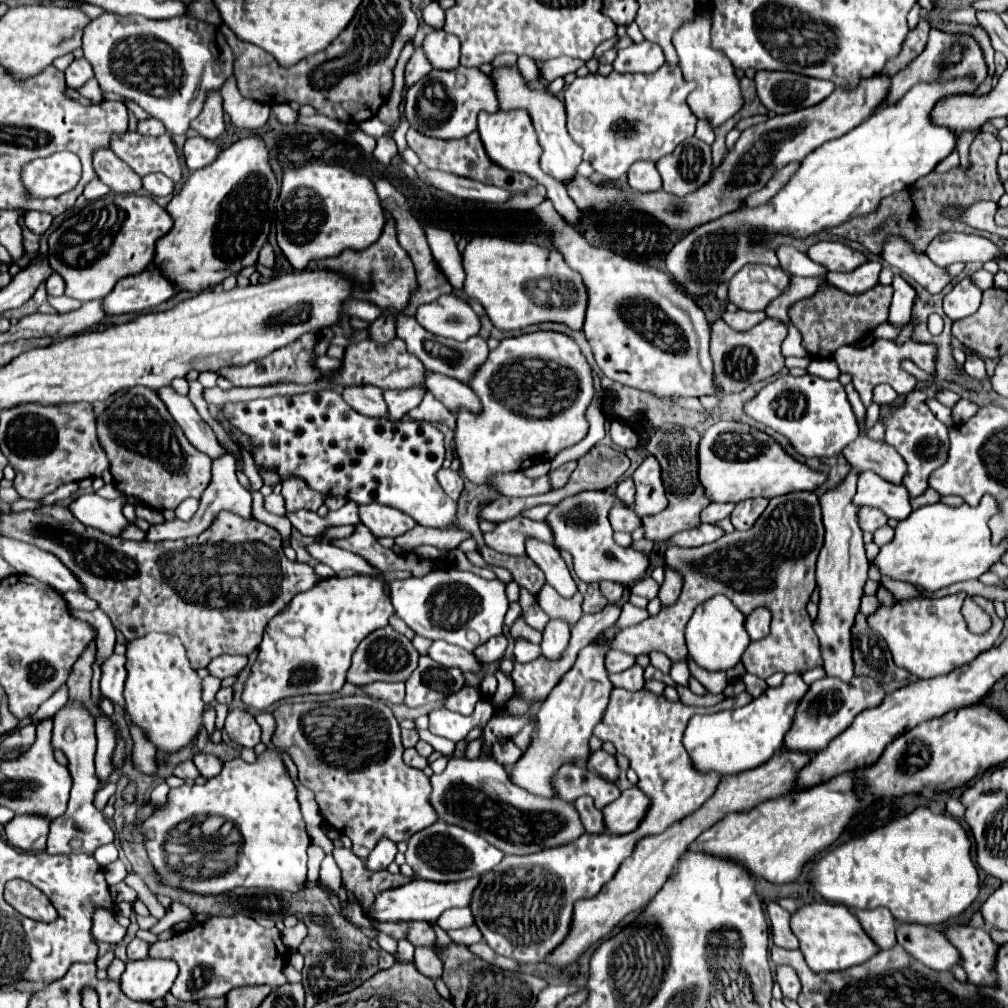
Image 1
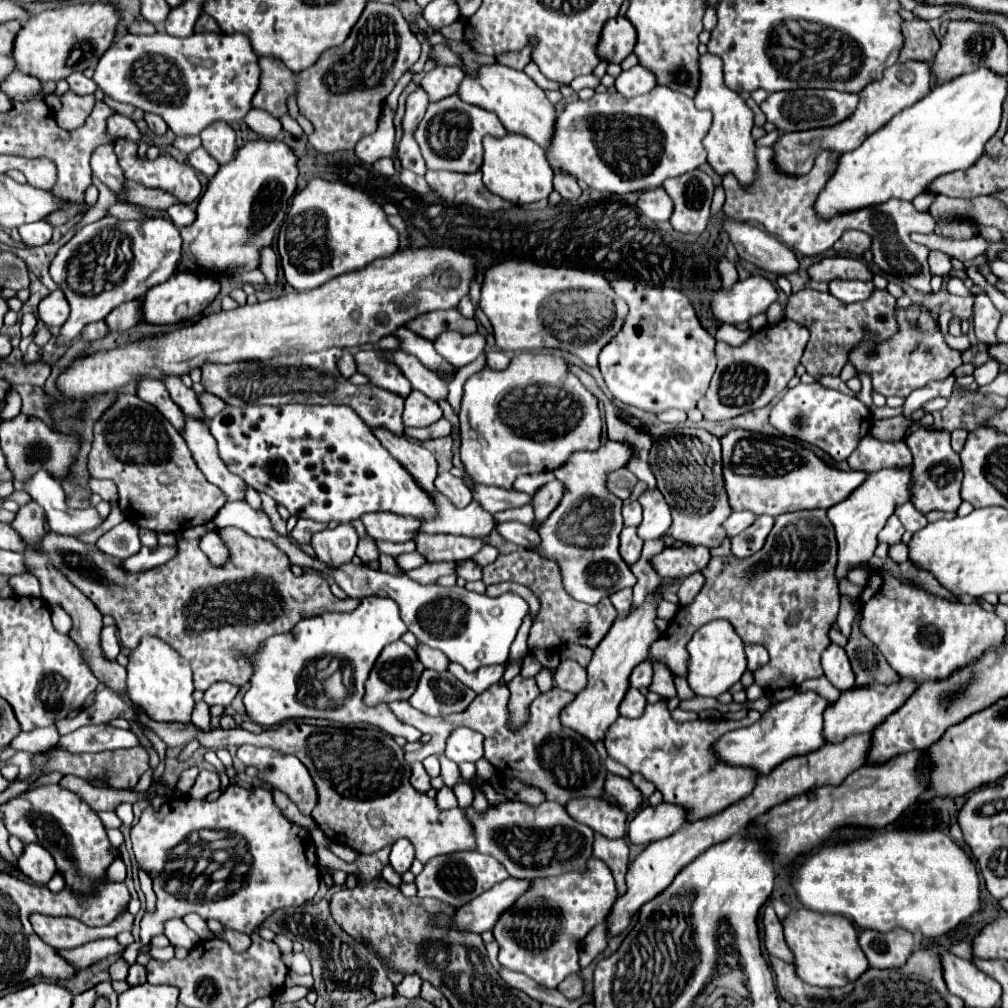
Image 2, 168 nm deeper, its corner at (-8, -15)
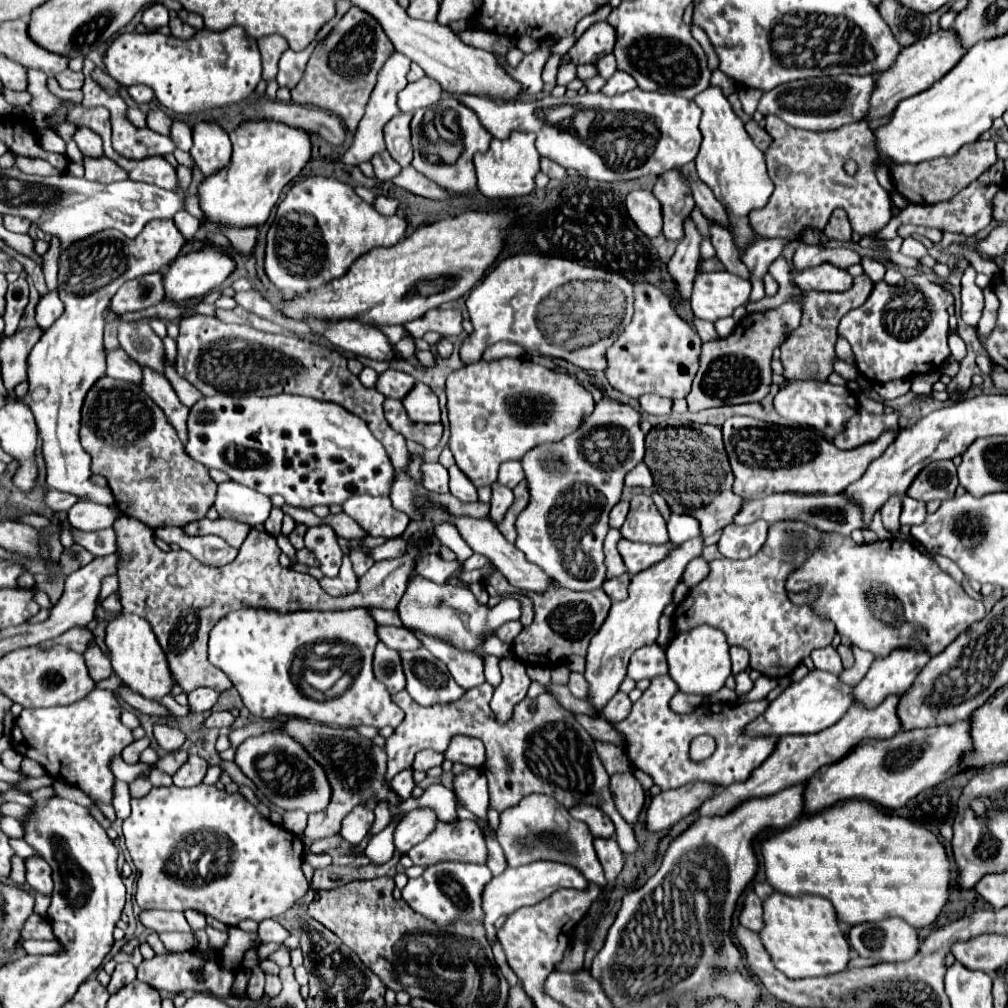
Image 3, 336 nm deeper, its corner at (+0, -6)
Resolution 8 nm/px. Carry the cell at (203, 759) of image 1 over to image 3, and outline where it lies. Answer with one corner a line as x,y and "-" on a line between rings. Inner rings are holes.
189,756
189,760
173,774
173,784
181,788
191,788
203,782
207,772
207,762
199,756

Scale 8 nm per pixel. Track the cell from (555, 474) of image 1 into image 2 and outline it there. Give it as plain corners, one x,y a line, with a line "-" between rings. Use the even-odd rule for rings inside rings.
551,481
547,485
543,485
537,493
535,493
535,503
533,503
533,509
535,509
535,521
541,523
543,519
547,519
555,507
561,503
563,495
565,495
565,487
561,481

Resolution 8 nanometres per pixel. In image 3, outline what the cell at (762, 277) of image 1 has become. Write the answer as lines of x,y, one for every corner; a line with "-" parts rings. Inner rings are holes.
727,270
697,274
691,308
697,318
715,322
731,316
737,306
745,306
749,302
749,294
751,282

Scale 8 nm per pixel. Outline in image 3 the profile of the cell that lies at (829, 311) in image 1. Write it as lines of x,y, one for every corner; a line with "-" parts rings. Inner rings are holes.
859,276
853,280
853,286
845,292
807,292
799,300
803,300
803,322
797,330
791,332
787,342
781,346
781,364
785,380
827,380
833,372
831,358
835,356
835,340
837,326
841,318
851,310
863,306
867,296
873,290
873,282
869,276

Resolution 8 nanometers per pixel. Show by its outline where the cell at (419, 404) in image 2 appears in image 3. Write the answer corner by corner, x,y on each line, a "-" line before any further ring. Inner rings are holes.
417,382
415,390
411,390
411,394
407,394
407,398
403,398
403,406
405,406
409,418
415,422
433,424
433,422
441,420
439,400
427,384

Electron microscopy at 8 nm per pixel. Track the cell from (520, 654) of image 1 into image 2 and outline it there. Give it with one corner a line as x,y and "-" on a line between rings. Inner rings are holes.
543,667
543,669
535,675
535,679
537,679
537,685
539,685
541,691
553,689
553,675
551,675
551,671
549,671
547,667

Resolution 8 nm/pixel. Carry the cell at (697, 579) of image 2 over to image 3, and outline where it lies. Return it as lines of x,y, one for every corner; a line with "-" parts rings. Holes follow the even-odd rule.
697,558
695,562
691,562
683,574
683,582
691,588
697,586
701,580
705,580
709,574
709,564
703,558

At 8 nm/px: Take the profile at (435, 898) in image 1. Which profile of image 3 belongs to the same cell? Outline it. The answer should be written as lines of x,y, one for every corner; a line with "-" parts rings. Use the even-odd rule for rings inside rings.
537,860
519,868
507,868
501,876
493,878
491,884
487,884
487,890
483,892
483,910
485,910
486,937
490,945
497,940
497,930
494,928
495,922
501,916
513,914
521,906
533,906
539,904
541,900
549,898
553,892
569,888
569,890
587,890
589,882
581,876
581,872
569,864
561,862
549,862
549,860

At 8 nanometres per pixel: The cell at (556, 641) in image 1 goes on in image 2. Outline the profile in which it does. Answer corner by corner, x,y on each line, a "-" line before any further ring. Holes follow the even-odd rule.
561,657
555,669
555,687
569,691
569,693
577,693
585,687
585,683
587,683
585,667
581,667
575,659

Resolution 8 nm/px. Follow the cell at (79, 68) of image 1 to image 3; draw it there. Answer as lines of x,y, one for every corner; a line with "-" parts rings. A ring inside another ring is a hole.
63,70
55,76
55,80
59,82
61,88
65,90
77,90
83,86
83,72
73,72
73,70

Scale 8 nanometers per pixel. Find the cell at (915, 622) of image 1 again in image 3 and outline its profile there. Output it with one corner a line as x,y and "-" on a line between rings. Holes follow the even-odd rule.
825,532
823,538
821,538
821,542
819,542
819,546
817,546
817,550
815,550
799,568
795,568
795,570
787,576
787,584
785,584
785,586
787,586
787,592
797,592
797,594
799,594
799,592
809,592
813,586
817,586
817,588
819,588
819,596
811,602
813,612
815,612
819,618
833,622
835,628
837,628
837,634
847,636
857,648
869,650
869,652
873,652
877,658
885,658
893,648
899,648
899,646
915,646
915,650
927,650
927,652
931,652
931,654
935,656
935,654
943,652
943,650
953,642
953,638
957,638
963,630
967,630
967,626
971,626
973,622
985,618
985,608
983,608
981,600
975,600
975,598
967,596
965,590
961,588
961,584
957,584
957,582
955,582
949,574
945,574
931,558
927,558
925,554
921,554
921,552
919,552
917,548
913,548
907,540
895,540
895,538
877,540
877,542
871,542
871,544
855,544
855,542
851,540
851,536
843,536
843,534
835,534
835,532
829,532
829,534
827,534
827,532

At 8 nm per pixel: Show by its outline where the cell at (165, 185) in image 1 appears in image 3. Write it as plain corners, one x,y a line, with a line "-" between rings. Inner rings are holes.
179,212
179,214
175,214
173,220
175,220
179,232
181,232
187,240
195,238
195,234
197,234
199,228
201,228
201,222
199,222
197,218
193,218
189,212

